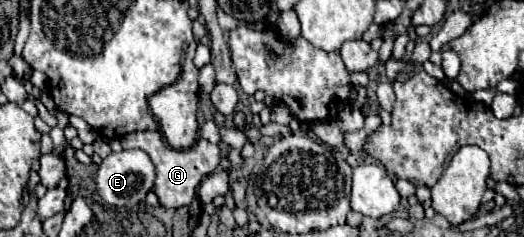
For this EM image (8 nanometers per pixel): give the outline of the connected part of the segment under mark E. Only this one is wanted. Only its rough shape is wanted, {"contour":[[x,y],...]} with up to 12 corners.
{"contour":[[143,150],[111,152],[97,170],[109,208],[133,208],[155,182]]}

